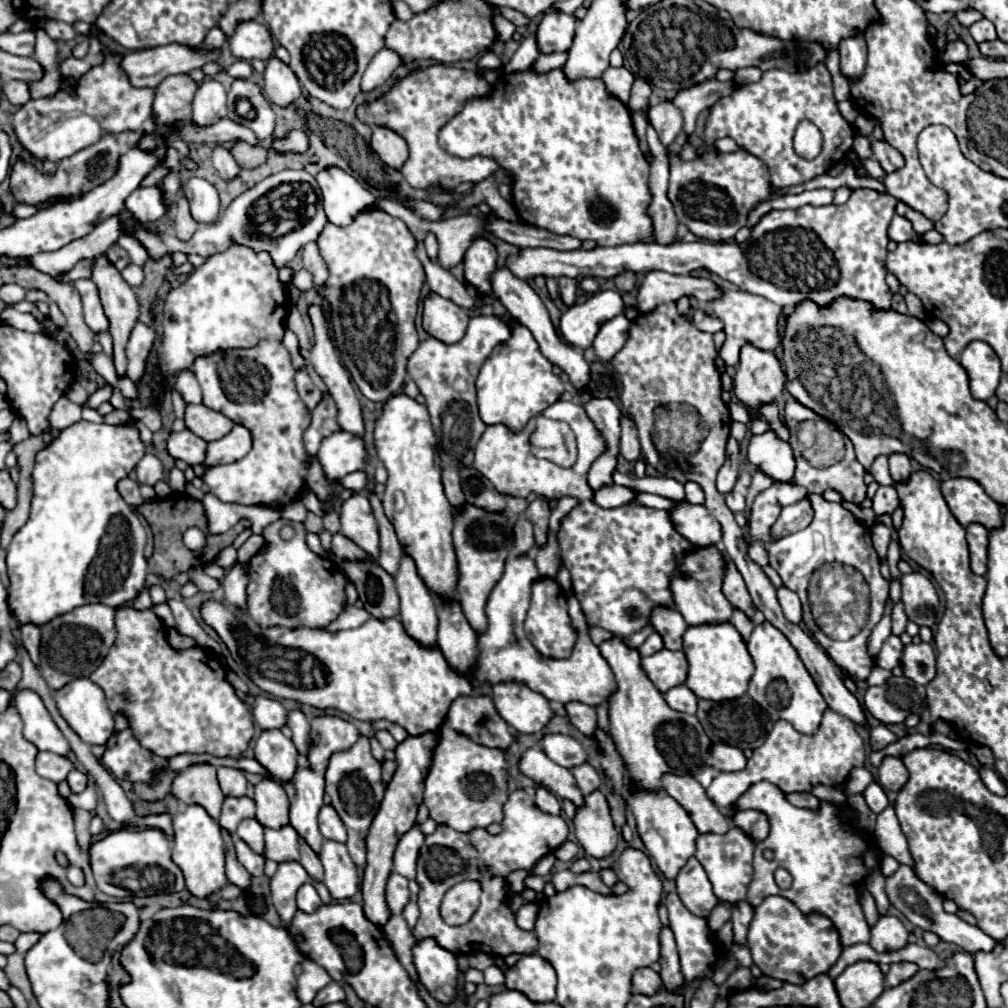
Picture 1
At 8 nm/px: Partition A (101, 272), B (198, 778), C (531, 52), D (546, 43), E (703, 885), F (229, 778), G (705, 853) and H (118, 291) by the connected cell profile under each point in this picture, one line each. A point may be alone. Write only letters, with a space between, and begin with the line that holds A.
A H
B
C
D
E
F
G

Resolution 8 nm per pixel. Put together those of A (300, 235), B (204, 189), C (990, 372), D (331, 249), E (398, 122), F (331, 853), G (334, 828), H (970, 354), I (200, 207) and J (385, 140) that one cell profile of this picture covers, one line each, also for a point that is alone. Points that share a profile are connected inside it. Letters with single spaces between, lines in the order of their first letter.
A
B I
C H
D
E
F
G
J

